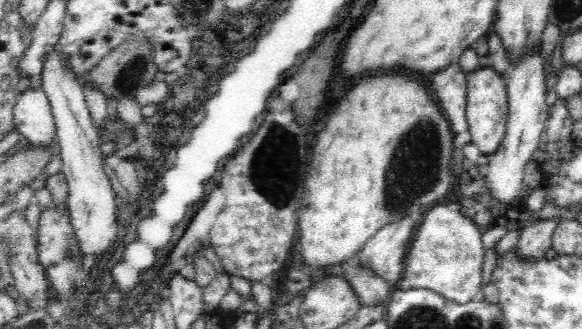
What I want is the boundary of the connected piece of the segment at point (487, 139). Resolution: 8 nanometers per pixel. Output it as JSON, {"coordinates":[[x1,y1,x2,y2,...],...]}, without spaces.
{"coordinates":[[478,67,465,75,465,117,469,141,476,145,483,155,490,155,499,147,505,135,507,119,507,90,503,77,493,68]]}

